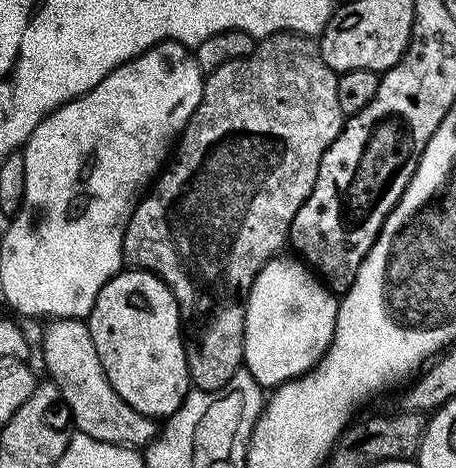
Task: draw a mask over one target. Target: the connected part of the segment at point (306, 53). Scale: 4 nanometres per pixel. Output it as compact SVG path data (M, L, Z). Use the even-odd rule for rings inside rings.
M274 33L271 37L262 38L254 51L245 55L245 59L233 59L225 67L206 74L203 82L203 98L197 103L197 111L179 134L177 144L166 162L165 168L156 176L153 184L142 194L141 200L131 213L127 230L123 236L123 260L128 266L146 269L155 273L171 289L179 308L179 324L183 326L183 346L187 352L187 376L190 384L196 389L217 391L224 389L233 379L233 375L243 365L243 340L245 339L245 311L247 310L247 293L253 287L261 267L284 252L291 236L293 215L309 199L313 183L317 183L317 171L327 148L341 135L345 115L337 104L337 83L339 78L321 59L318 44L310 36L301 33Z

